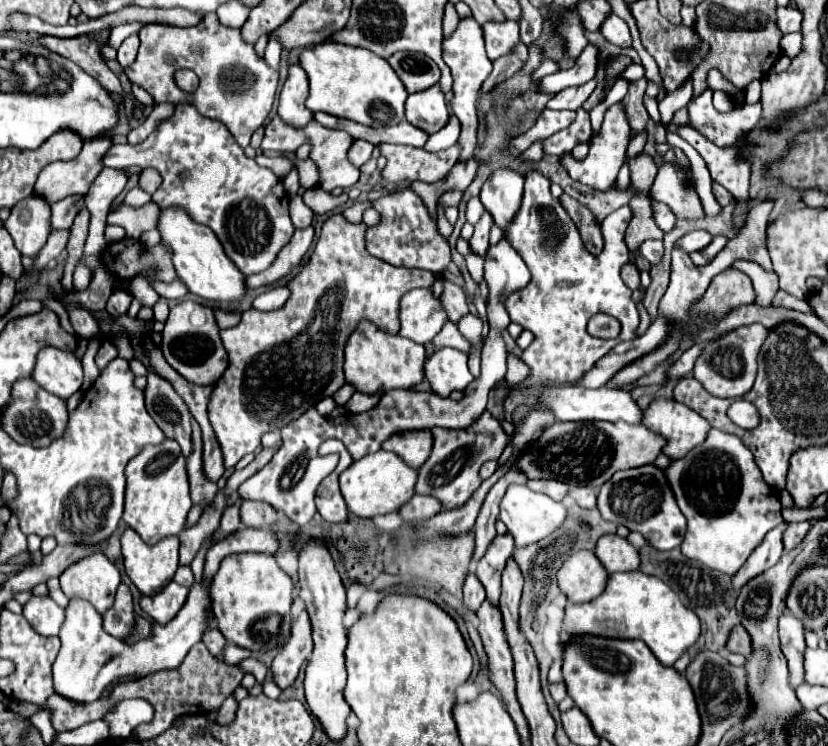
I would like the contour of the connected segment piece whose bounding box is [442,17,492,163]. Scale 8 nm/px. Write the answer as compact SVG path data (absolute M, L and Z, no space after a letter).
M464 17L460 19L456 31L444 39L442 43L442 59L444 63L450 67L452 73L452 111L454 115L460 119L462 123L462 133L458 139L458 145L462 145L462 157L460 163L466 163L466 159L474 157L474 145L476 145L476 129L478 129L478 119L476 119L476 97L478 91L484 83L484 79L490 75L492 71L492 61L486 57L486 49L484 49L484 31L482 25L474 19L474 17Z

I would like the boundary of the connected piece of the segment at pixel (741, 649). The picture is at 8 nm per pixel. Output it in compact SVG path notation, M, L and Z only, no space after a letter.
M742 625L732 627L728 641L726 641L726 649L732 653L740 653L740 655L750 653L750 637L748 637L746 629L742 629Z

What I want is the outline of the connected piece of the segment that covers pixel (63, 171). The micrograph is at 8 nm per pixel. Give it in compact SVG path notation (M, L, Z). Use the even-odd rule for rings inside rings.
M100 137L98 141L84 141L84 147L74 161L58 161L46 165L36 183L34 195L40 195L46 203L56 203L70 195L86 195L92 181L102 171L102 153L110 149L110 139Z

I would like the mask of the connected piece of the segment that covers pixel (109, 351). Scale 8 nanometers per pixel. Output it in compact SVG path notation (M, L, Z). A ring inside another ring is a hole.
M104 339L98 353L96 353L96 365L102 371L114 357L118 357L118 349L114 347L114 343L110 339Z

